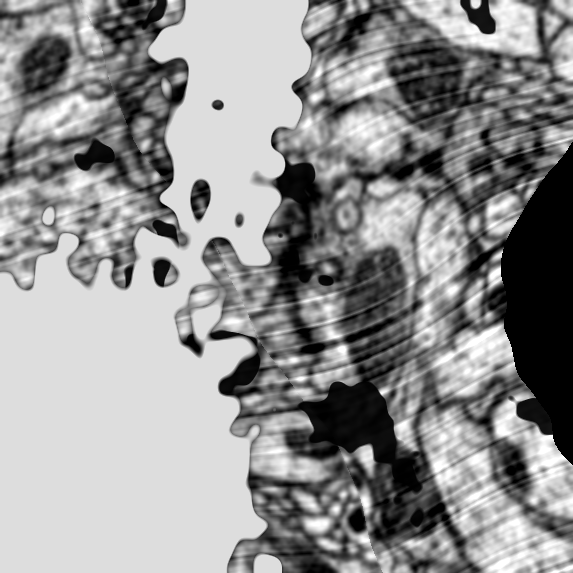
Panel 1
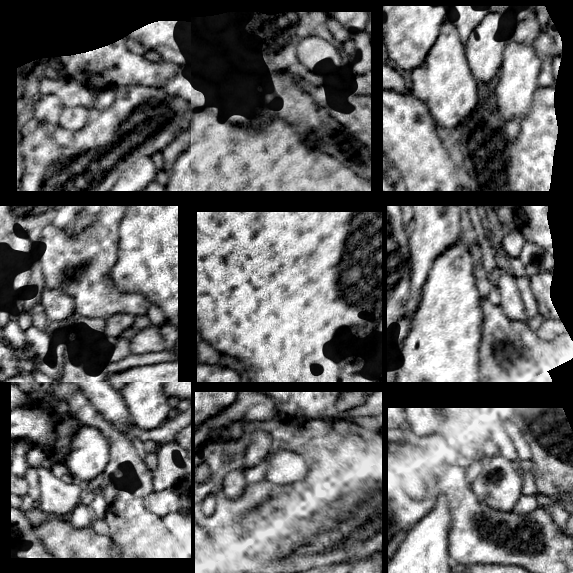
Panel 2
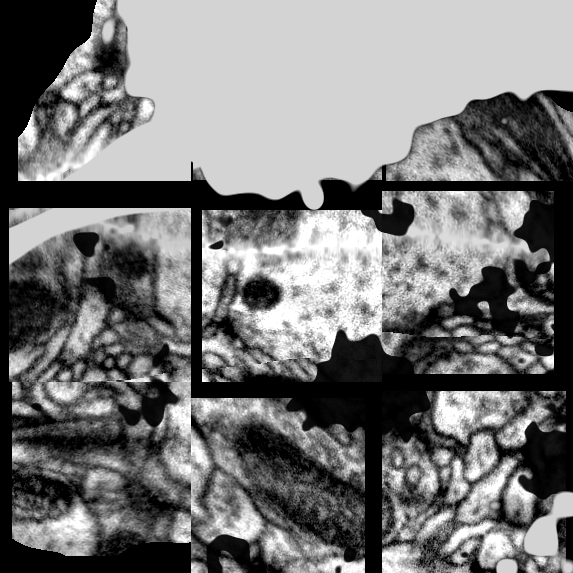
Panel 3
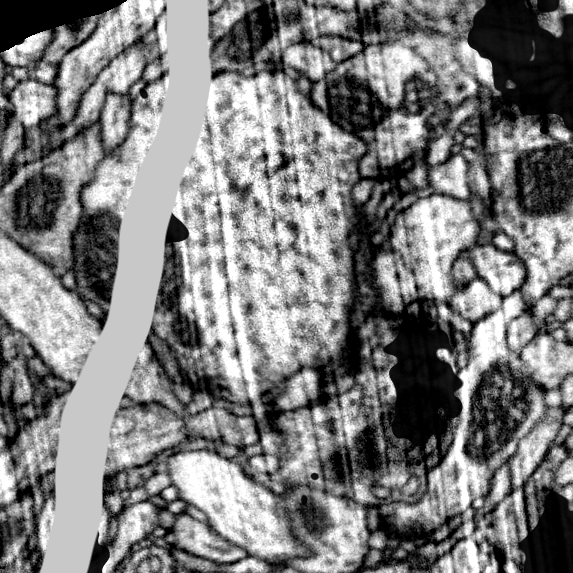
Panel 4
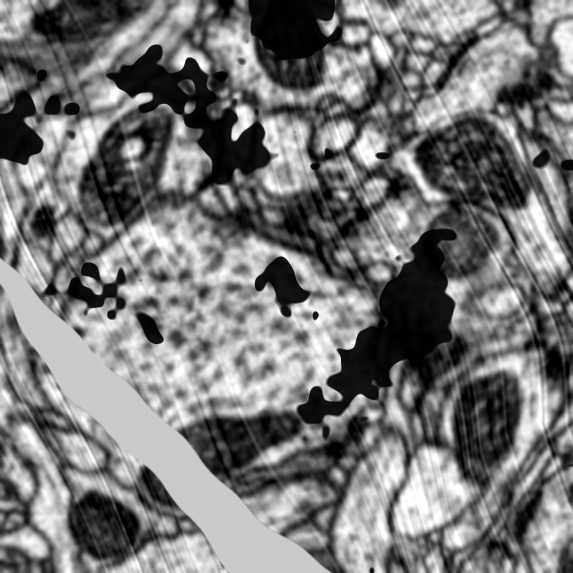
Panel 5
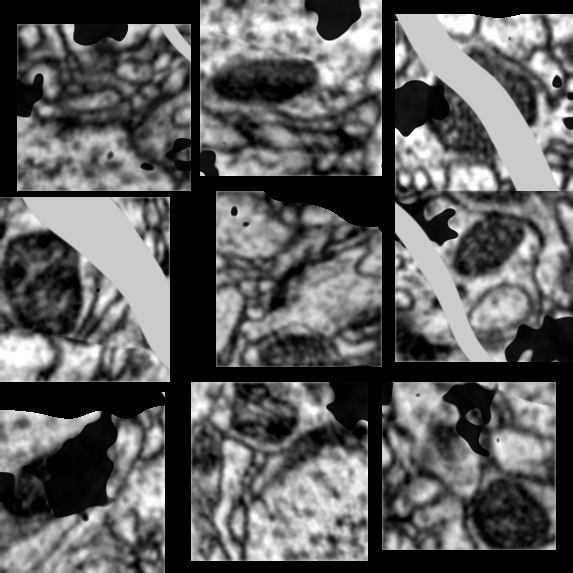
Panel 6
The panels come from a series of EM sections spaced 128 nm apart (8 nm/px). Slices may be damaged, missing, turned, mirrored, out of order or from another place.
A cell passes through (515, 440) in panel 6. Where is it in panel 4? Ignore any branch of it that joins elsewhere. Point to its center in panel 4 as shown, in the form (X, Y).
(113, 129)

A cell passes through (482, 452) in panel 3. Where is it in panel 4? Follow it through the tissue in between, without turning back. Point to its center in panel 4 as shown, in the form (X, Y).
(476, 302)

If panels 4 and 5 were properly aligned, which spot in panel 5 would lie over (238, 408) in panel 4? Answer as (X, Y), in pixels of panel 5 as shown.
(377, 410)

